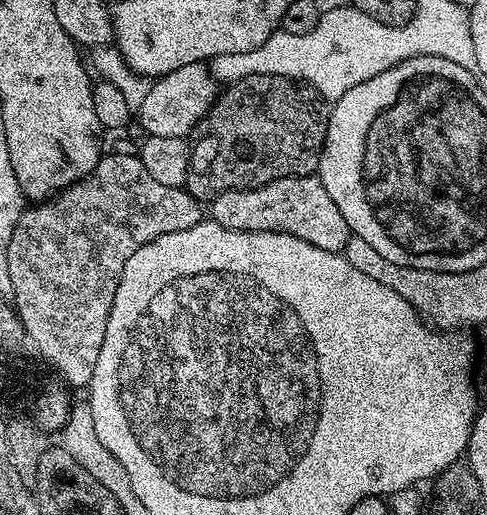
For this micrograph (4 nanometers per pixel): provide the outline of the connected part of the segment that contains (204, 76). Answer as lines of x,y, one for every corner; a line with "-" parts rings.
203,63
184,64
170,74
153,79
152,88
138,110
141,133
158,138
187,137
212,109
217,95
217,81
212,79
211,71

